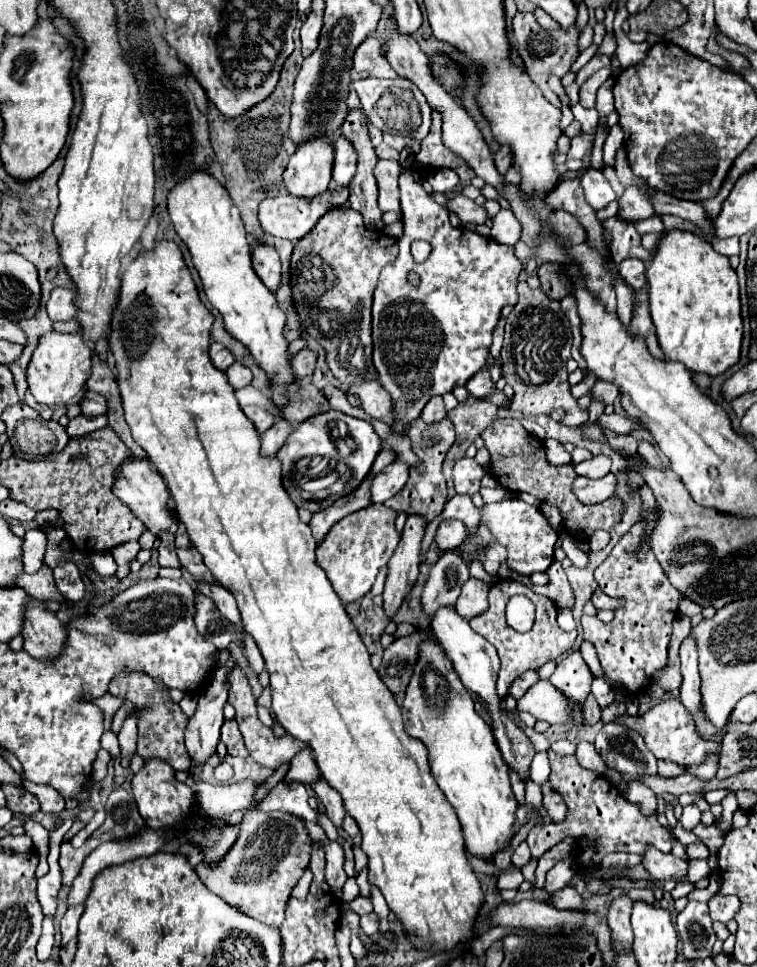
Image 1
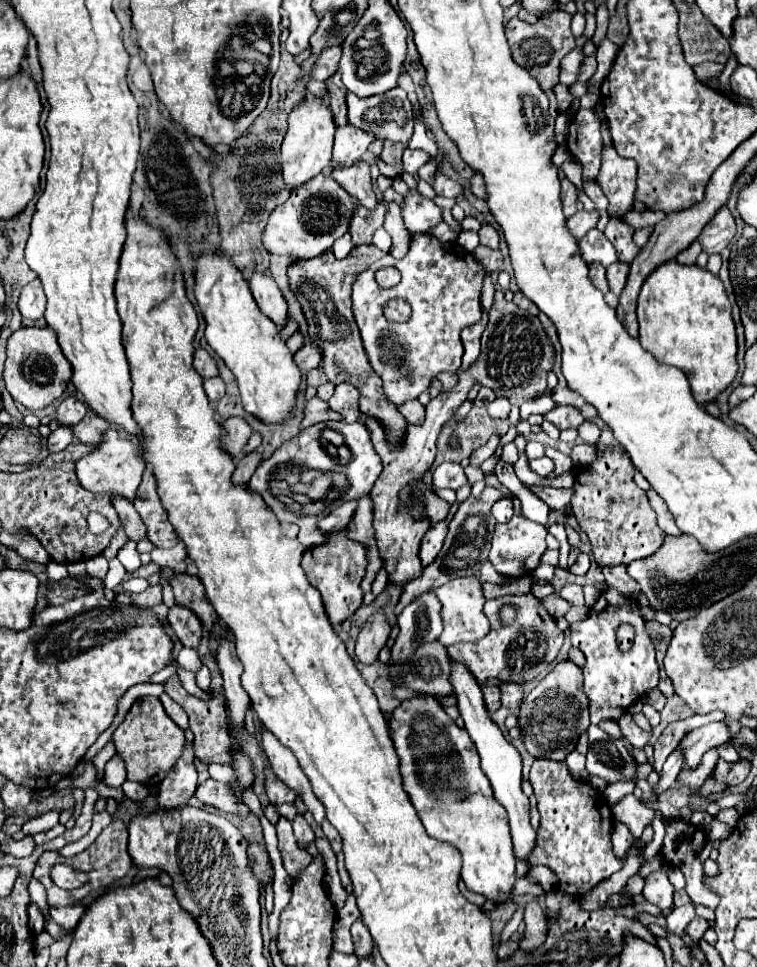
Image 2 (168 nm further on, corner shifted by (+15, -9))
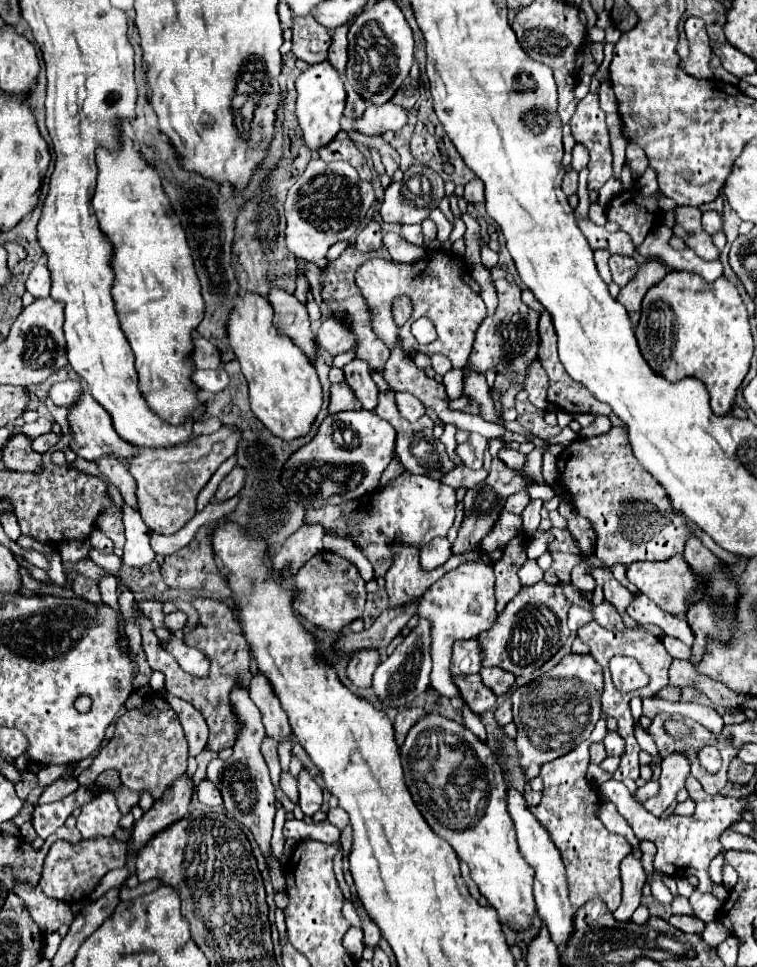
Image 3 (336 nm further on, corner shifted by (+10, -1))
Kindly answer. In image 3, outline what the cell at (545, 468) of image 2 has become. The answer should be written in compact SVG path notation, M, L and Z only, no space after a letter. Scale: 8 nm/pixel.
M500 449L498 451L498 459L504 463L504 465L508 465L510 469L520 469L522 467L522 461L524 461L524 455L522 453L518 453L518 451L514 451L514 449Z

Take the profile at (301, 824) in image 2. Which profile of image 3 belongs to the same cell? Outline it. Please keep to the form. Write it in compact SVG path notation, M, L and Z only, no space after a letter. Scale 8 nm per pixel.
M302 767L300 775L298 775L298 783L300 783L300 809L304 813L316 813L322 807L322 787L312 779L312 775L308 773L306 767Z

